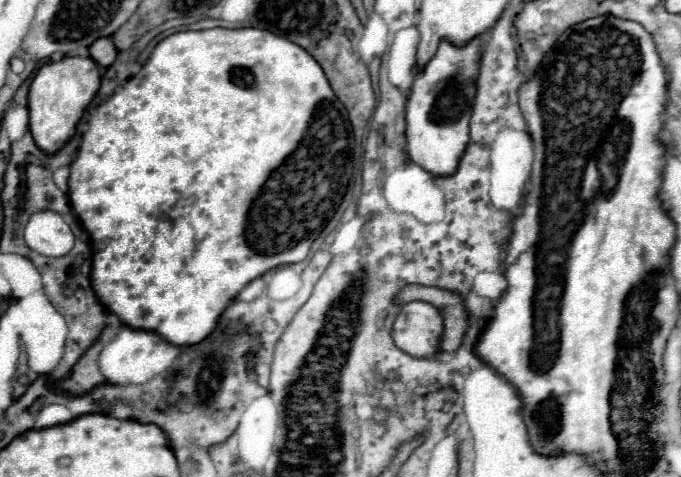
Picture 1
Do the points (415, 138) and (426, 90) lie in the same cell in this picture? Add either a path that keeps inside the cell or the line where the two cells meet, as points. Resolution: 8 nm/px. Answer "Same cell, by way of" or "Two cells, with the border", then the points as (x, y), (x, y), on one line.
Same cell, by way of (415, 113)

